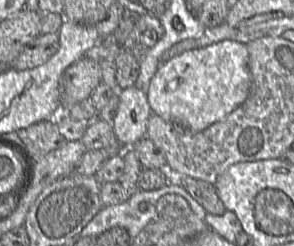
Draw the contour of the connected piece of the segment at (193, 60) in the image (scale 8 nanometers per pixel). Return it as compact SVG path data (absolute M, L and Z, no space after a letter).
M224 40L162 61L149 82L146 95L153 114L190 131L200 132L242 105L250 87L247 45Z

